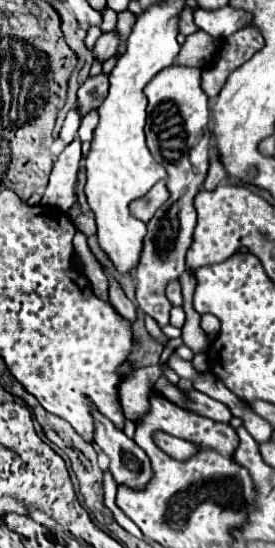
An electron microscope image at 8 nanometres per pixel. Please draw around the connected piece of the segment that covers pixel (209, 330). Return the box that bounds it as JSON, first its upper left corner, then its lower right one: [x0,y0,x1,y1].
[200,314,220,334]

